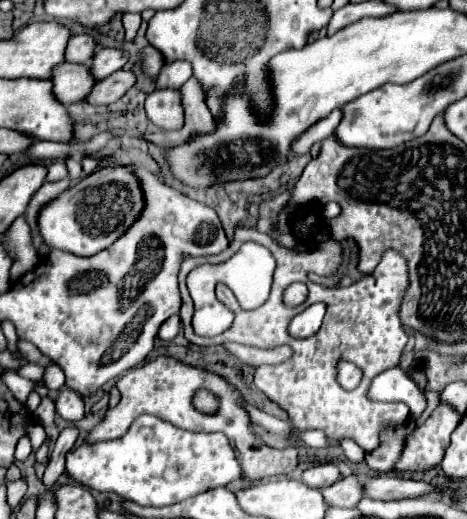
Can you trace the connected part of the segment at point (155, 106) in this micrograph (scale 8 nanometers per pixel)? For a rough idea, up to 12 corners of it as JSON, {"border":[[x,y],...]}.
{"border":[[156,90],[146,98],[148,118],[164,128],[184,124],[180,90]]}

